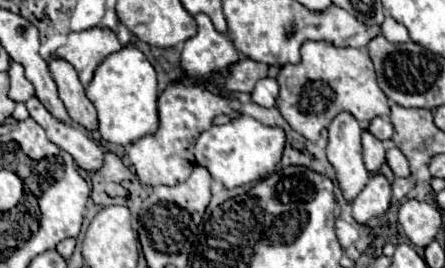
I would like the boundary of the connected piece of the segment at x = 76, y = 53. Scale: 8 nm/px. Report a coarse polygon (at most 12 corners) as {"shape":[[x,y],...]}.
{"shape":[[107,27],[69,33],[55,51],[83,85],[123,45]]}

